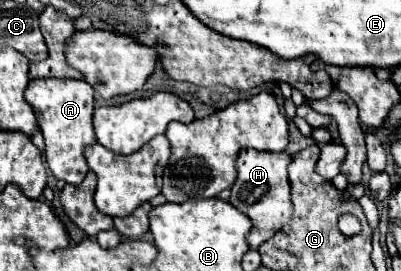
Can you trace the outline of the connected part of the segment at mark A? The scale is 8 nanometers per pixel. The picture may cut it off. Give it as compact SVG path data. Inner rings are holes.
M31 79L25 89L25 99L33 107L37 123L45 139L45 157L53 175L65 183L79 185L89 171L83 149L97 143L91 117L95 109L93 89L83 79Z

